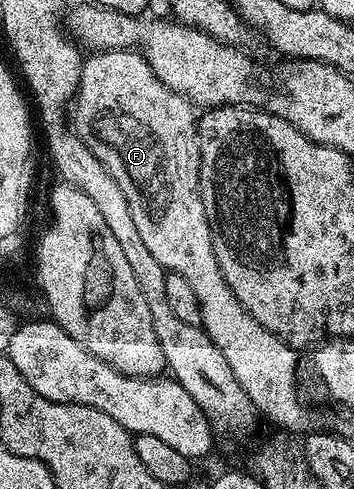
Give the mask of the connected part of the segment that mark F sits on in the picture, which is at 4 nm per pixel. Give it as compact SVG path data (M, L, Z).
M135 49L92 52L83 59L83 63L80 83L76 89L75 99L70 106L70 129L72 133L79 136L82 144L86 144L86 148L90 148L90 152L94 152L94 156L98 156L98 160L102 160L102 168L106 168L106 172L110 172L110 176L114 176L118 188L122 188L122 193L126 196L126 204L130 204L130 216L134 216L134 224L142 236L142 244L146 244L146 249L154 255L154 260L158 260L158 264L162 264L165 272L186 276L186 280L190 280L190 288L194 288L194 296L198 296L198 304L202 308L200 325L208 333L210 340L214 340L214 344L220 349L222 356L226 356L226 364L230 364L230 370L237 377L238 384L242 384L242 390L246 392L246 396L250 396L257 415L264 417L265 414L274 425L281 426L284 430L311 431L313 429L312 418L308 415L307 408L300 403L300 394L296 391L297 351L293 347L287 346L283 340L278 336L274 336L266 328L262 328L262 324L258 324L258 320L254 320L254 316L250 316L250 312L246 312L246 308L242 308L240 301L232 294L230 284L226 284L222 268L218 268L218 260L214 256L214 248L212 247L212 233L206 220L206 208L202 204L202 196L200 195L200 132L198 129L197 107L178 92L166 88L166 84L162 84L162 80L158 80L158 76L154 76L147 60Z

